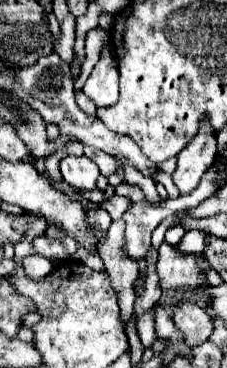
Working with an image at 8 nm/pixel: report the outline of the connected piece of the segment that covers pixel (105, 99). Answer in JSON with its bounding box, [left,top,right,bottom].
[82,43,118,107]

